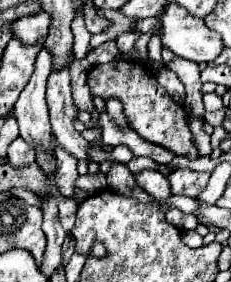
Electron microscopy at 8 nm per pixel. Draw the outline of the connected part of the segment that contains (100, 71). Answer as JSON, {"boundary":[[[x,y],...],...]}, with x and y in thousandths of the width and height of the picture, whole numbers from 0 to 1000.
{"boundary":[[[541,206],[489,213],[472,227],[429,227],[403,234],[377,262],[377,298],[394,312],[394,333],[437,340],[446,355],[506,340],[532,369],[550,440],[628,496],[706,518],[740,532],[749,546],[784,546],[818,567],[844,567],[861,553],[844,511],[835,511],[835,475],[818,461],[818,411],[801,383],[758,362],[723,319],[680,298],[671,262],[628,234],[628,227],[576,227]]]}

